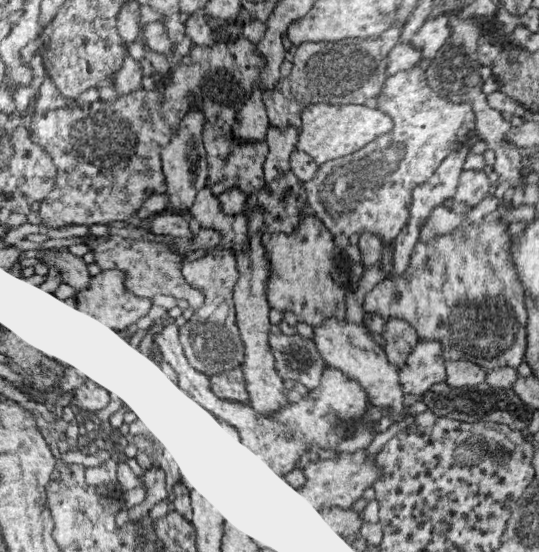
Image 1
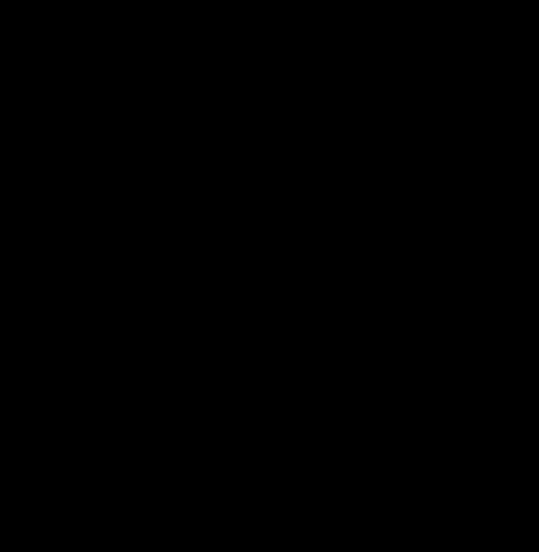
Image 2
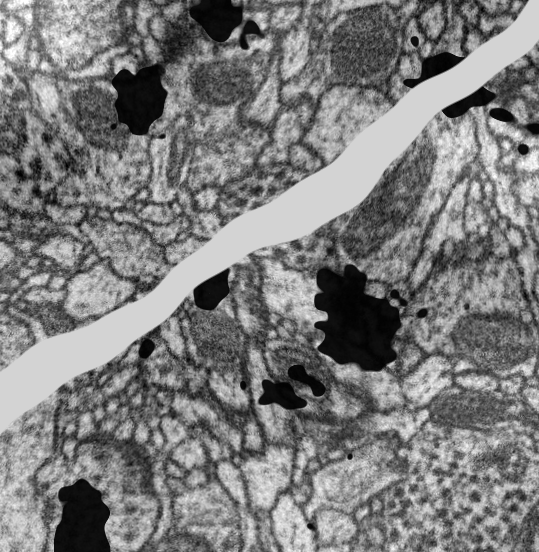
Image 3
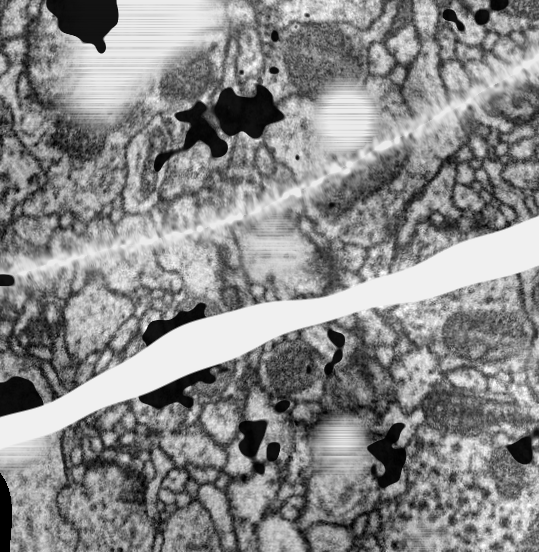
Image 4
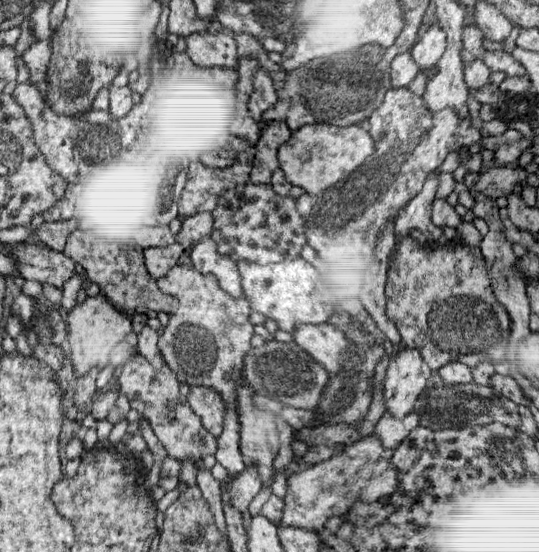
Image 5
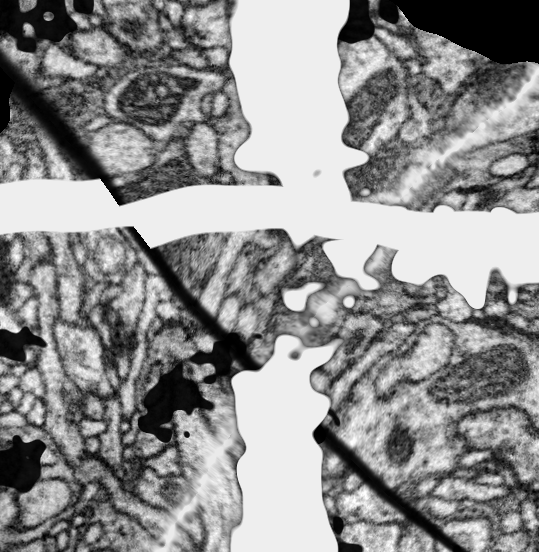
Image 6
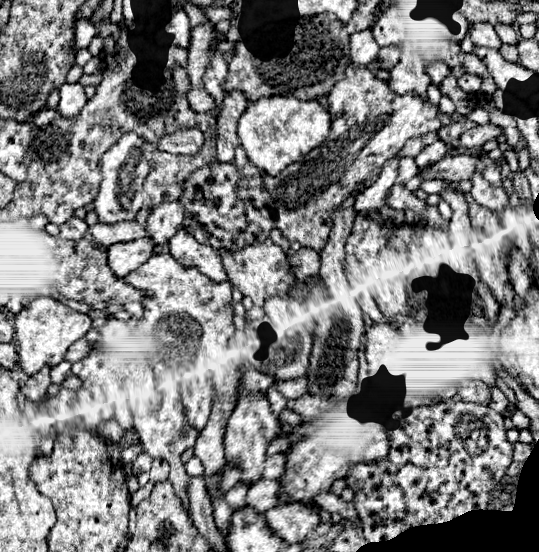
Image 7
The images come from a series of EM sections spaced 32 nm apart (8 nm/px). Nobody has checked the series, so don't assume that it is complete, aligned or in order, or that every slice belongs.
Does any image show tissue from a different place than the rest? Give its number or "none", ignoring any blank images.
6

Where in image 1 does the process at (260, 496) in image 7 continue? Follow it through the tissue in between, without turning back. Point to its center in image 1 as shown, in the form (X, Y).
(296, 478)

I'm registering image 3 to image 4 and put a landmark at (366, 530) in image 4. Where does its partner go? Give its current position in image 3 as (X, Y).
(366, 518)

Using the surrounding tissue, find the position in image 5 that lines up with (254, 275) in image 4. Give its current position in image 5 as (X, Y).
(254, 303)

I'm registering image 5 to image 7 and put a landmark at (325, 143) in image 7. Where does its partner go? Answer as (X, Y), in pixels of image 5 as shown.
(365, 163)

